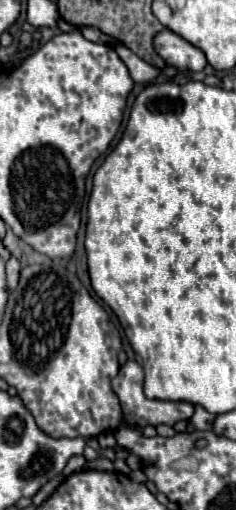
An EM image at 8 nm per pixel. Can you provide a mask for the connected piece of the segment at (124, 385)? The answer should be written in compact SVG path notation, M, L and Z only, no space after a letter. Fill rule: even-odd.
M128 360L118 376L112 380L112 390L116 392L116 396L120 398L122 404L122 414L124 414L124 422L136 428L146 428L146 426L160 426L160 424L168 424L174 426L178 420L188 420L194 414L194 406L188 402L166 402L166 400L148 400L142 392L142 366L136 360Z

